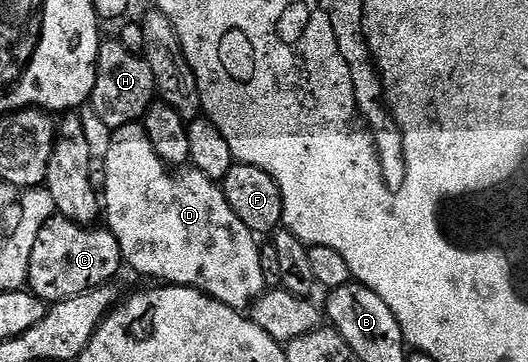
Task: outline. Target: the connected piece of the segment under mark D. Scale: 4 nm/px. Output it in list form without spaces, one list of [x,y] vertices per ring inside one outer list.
[[[141,122],[129,123],[113,132],[104,164],[106,164],[104,223],[106,219],[105,226],[114,234],[116,241],[120,241],[120,253],[127,268],[131,267],[132,270],[139,271],[140,274],[147,275],[150,279],[158,279],[154,281],[161,281],[166,285],[195,287],[197,291],[205,291],[207,295],[212,295],[215,299],[223,301],[235,301],[234,299],[240,298],[245,291],[255,290],[254,292],[257,292],[259,290],[258,283],[262,283],[266,279],[265,273],[262,272],[262,255],[258,252],[259,240],[254,232],[248,229],[248,225],[244,225],[244,221],[240,221],[240,217],[236,217],[236,213],[232,213],[232,205],[228,205],[221,186],[215,180],[204,177],[204,173],[193,169],[186,169],[181,173],[172,173],[167,163],[158,156],[156,149],[152,149],[152,141],[148,141],[148,133]]]

